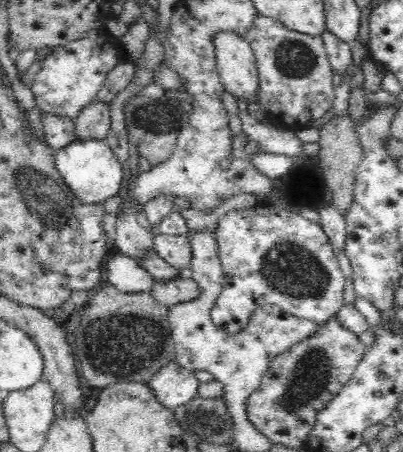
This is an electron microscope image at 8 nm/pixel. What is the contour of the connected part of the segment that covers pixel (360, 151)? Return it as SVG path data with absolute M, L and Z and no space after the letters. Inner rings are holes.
M336 113L330 117L326 123L320 125L320 171L324 175L324 181L332 193L330 205L338 209L344 217L348 215L352 203L354 203L354 189L356 189L356 169L360 167L364 159L364 147L360 143L360 133L358 127L350 115L346 113Z

